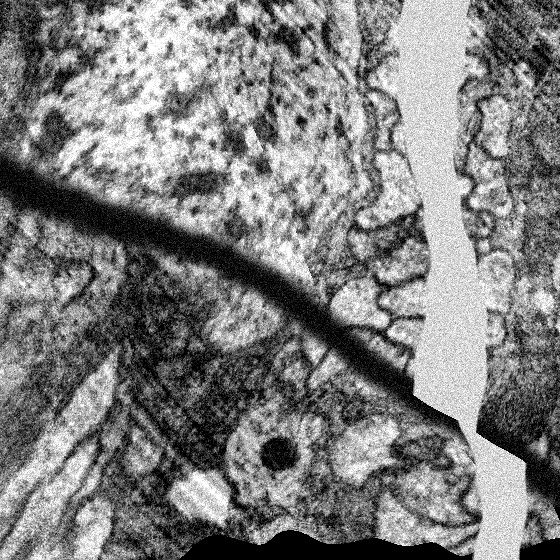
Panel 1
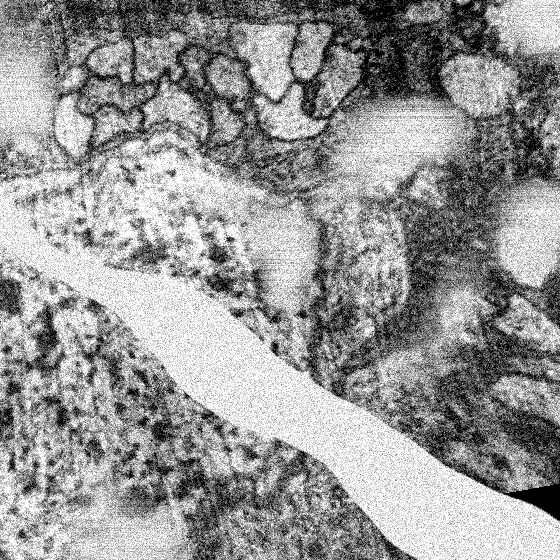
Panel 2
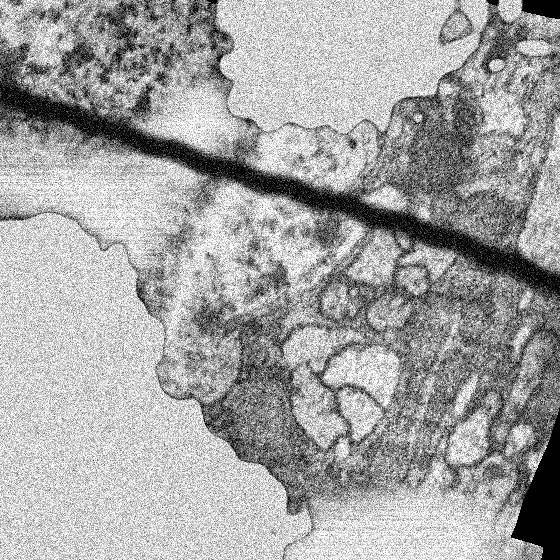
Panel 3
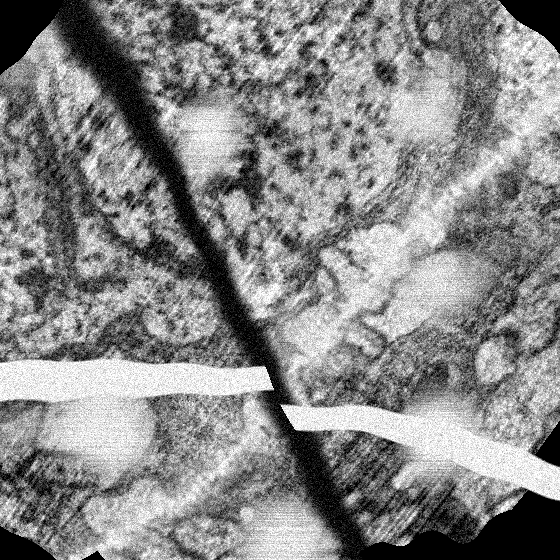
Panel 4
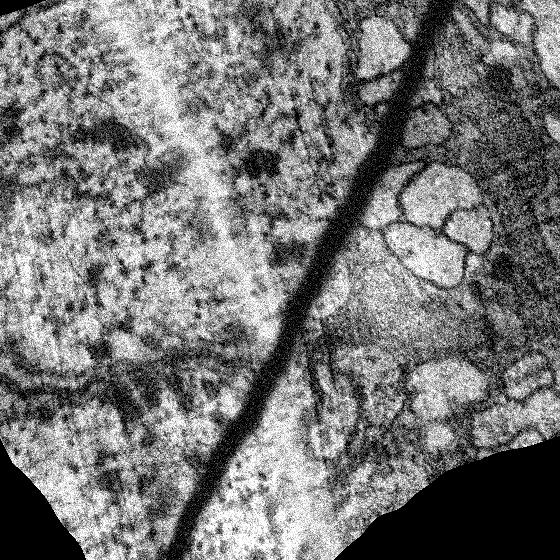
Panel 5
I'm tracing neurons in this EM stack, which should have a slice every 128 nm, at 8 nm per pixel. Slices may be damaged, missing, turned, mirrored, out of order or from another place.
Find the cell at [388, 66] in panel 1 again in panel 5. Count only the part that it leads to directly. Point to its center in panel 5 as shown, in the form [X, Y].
[383, 49]

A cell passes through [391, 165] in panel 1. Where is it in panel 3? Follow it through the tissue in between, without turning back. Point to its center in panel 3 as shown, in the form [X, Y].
[377, 265]

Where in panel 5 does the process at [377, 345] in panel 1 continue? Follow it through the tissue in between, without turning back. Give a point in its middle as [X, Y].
[431, 256]

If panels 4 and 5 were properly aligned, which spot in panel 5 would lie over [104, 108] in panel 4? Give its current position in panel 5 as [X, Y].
[157, 323]

